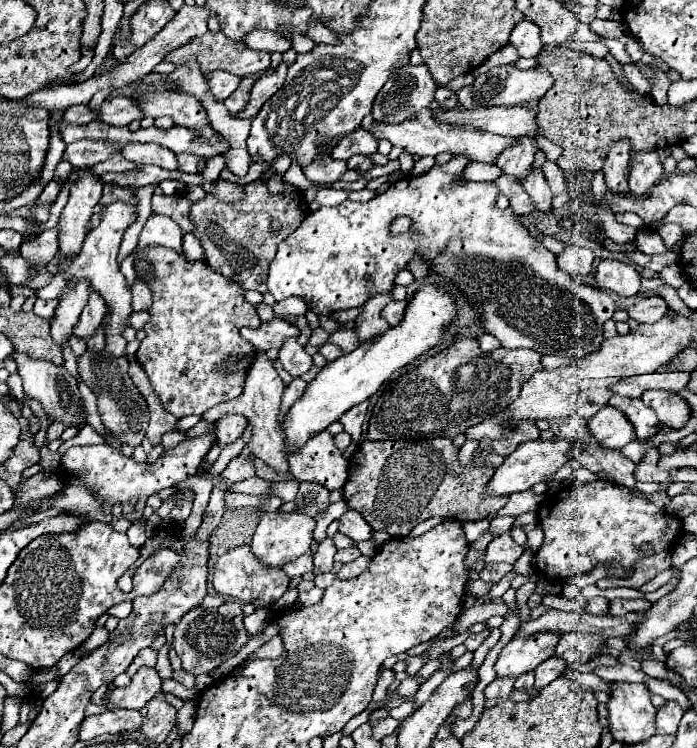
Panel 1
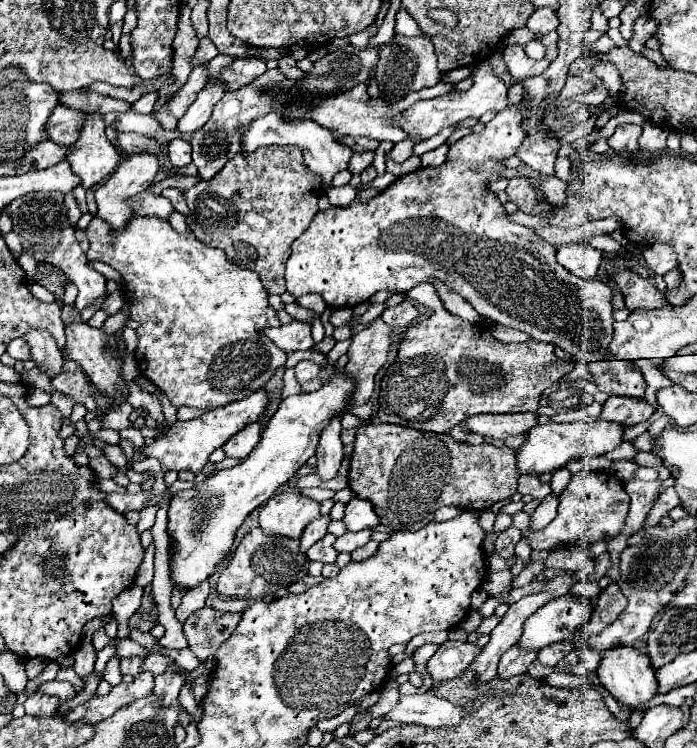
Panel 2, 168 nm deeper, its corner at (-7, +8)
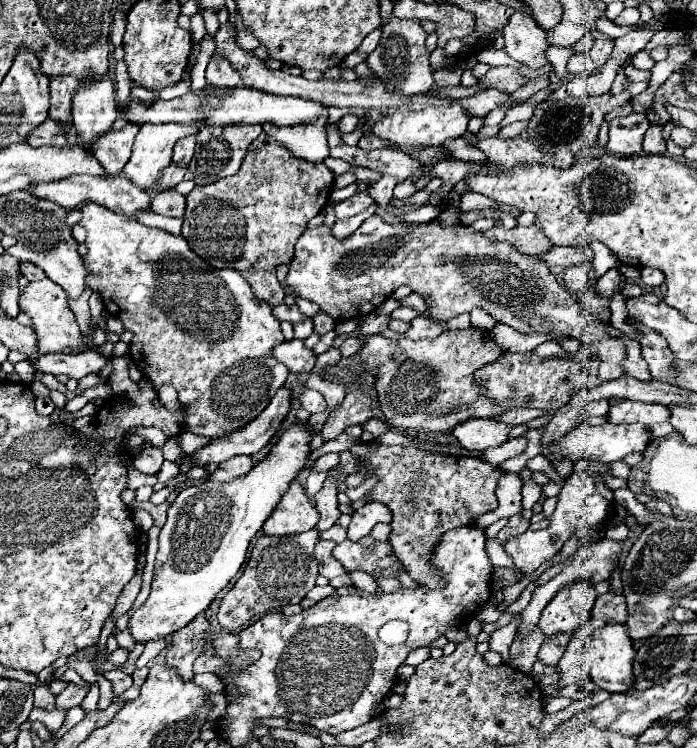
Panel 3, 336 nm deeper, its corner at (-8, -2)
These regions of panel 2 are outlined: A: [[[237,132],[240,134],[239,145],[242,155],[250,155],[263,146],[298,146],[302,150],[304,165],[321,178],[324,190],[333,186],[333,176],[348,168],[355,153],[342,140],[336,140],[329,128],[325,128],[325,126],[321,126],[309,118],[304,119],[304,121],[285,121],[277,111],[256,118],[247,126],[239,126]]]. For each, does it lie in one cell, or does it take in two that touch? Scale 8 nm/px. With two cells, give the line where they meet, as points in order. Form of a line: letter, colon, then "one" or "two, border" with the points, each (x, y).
A: one

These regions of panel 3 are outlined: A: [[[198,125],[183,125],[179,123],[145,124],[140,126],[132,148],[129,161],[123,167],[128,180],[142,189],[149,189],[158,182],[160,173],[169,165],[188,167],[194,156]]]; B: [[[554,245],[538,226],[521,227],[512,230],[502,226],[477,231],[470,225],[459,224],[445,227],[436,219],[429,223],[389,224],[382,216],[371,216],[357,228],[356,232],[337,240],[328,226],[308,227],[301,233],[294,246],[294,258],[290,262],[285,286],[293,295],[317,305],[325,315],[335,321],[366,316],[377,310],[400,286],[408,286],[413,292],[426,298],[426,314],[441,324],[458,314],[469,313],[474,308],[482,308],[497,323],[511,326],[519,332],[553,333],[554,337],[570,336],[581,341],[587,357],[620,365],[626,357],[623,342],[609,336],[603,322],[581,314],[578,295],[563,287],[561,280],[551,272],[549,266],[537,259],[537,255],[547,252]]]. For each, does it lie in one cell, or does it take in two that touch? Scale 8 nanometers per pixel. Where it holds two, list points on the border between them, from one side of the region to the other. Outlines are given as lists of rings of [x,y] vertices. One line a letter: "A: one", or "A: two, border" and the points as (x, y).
A: two, border (195, 135), (187, 135), (175, 144), (171, 153), (170, 161), (172, 164)
B: two, border (481, 231), (491, 242), (507, 242), (522, 254), (535, 257)

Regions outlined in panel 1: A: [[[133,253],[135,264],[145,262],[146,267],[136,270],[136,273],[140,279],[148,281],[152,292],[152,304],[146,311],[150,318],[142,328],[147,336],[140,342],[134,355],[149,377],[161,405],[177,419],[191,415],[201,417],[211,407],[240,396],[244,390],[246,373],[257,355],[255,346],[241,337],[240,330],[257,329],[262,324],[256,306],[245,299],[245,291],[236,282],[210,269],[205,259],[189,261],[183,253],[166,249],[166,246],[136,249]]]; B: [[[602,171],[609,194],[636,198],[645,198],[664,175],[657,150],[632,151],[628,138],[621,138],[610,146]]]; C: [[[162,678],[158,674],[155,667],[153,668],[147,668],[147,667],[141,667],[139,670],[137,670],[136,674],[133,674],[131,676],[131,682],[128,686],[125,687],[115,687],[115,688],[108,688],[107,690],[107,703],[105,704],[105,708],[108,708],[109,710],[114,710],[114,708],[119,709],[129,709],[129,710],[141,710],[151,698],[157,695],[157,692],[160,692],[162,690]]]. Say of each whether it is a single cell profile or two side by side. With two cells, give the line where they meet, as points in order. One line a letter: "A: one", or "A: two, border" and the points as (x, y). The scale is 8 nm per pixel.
A: one
B: two, border (632, 151), (629, 154), (627, 165), (629, 172), (627, 182), (630, 194)
C: one

